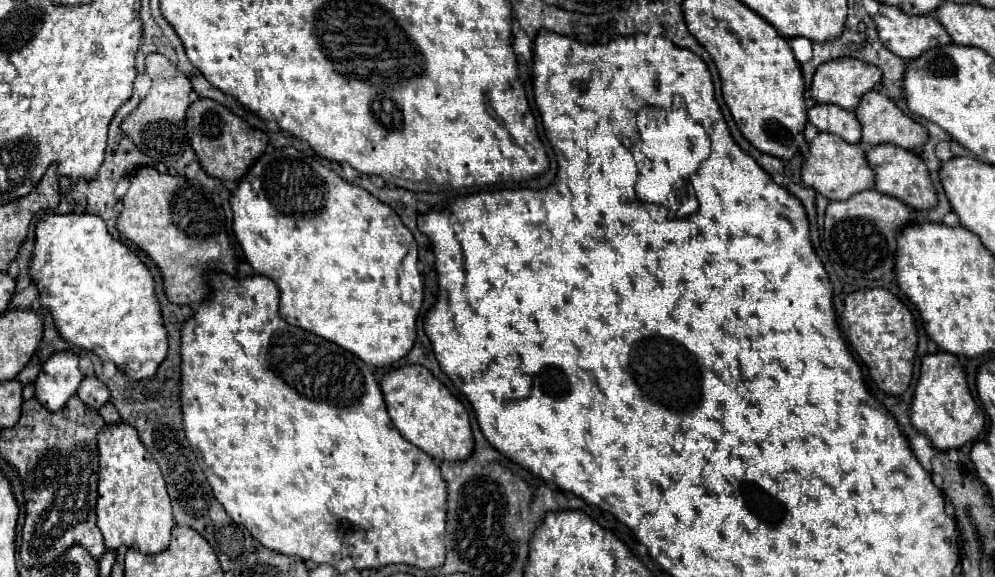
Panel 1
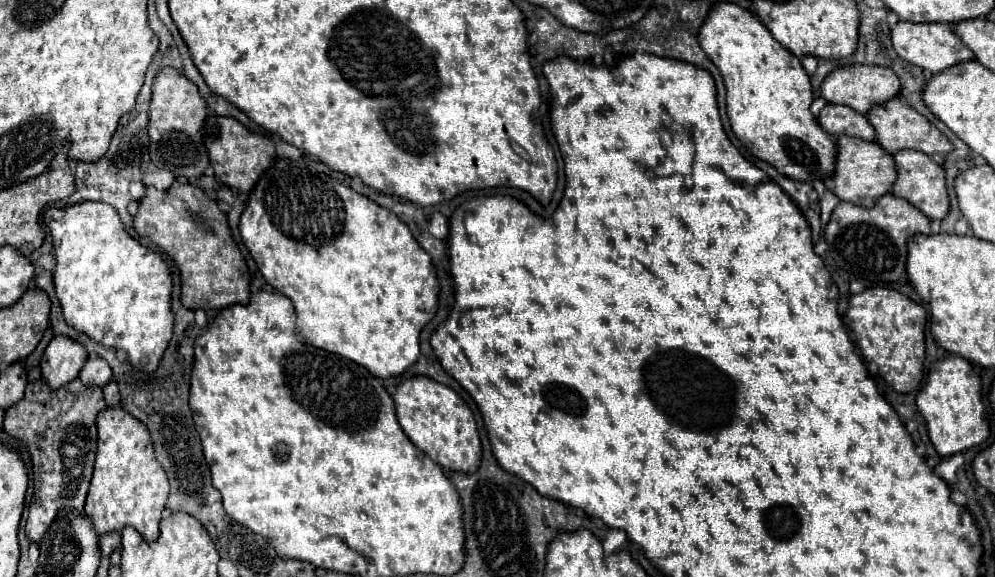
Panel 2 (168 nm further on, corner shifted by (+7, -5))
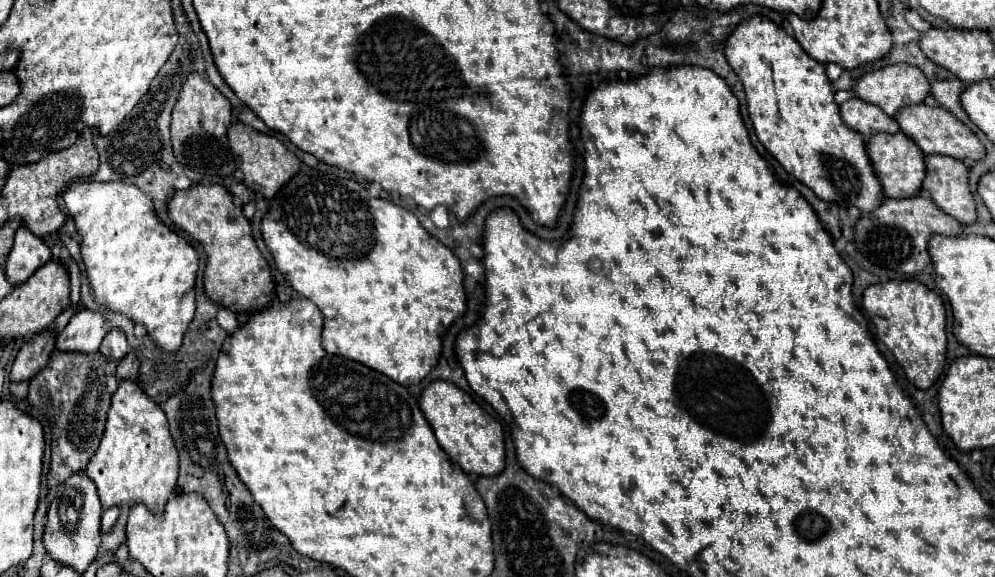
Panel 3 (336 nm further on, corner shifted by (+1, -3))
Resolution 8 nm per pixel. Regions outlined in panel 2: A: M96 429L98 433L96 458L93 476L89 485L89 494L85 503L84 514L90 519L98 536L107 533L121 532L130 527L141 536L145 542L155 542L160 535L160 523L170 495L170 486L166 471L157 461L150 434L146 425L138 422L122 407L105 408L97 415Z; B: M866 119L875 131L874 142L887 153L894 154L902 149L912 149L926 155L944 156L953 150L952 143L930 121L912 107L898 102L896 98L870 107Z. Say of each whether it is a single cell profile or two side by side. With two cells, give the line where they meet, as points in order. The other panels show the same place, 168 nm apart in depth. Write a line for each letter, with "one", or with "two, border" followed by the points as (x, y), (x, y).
A: one
B: one

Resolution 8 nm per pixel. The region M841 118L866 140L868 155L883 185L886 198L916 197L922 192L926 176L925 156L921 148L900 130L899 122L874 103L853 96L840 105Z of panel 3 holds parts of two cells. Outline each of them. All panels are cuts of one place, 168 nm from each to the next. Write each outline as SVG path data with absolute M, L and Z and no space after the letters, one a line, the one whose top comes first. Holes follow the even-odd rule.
M857 96L841 103L840 113L845 124L858 131L865 140L881 132L894 134L900 130L899 122L883 109Z
M901 130L894 134L881 132L866 140L866 147L886 198L910 198L922 192L926 176L926 155L911 137Z

